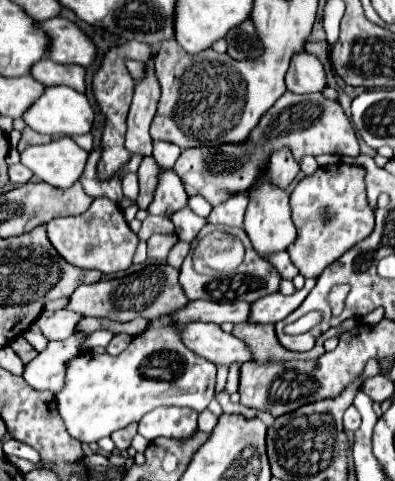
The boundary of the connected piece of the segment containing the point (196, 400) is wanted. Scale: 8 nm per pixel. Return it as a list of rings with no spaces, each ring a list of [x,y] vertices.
[[[153,328],[135,336],[131,344],[117,356],[85,352],[67,366],[67,384],[57,396],[59,414],[69,436],[79,442],[93,444],[111,432],[139,422],[141,416],[159,406],[179,406],[201,412],[215,398],[223,412],[239,412],[243,416],[259,414],[267,426],[275,417],[265,412],[247,410],[241,404],[231,404],[227,392],[215,390],[215,364],[185,348],[173,328]]]

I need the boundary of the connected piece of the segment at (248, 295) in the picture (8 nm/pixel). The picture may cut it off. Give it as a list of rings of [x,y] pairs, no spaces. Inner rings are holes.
[[[237,228],[237,238],[241,238],[243,246],[245,246],[245,258],[243,258],[243,264],[239,264],[237,272],[233,276],[225,276],[225,278],[211,278],[211,276],[201,276],[193,270],[193,264],[191,264],[191,256],[185,258],[183,266],[181,266],[181,274],[179,274],[179,282],[185,290],[185,294],[189,296],[189,300],[217,300],[217,302],[223,302],[223,300],[245,300],[245,302],[253,302],[253,300],[259,300],[267,294],[273,294],[273,292],[279,292],[279,284],[281,284],[281,274],[277,272],[277,268],[263,260],[253,248],[251,248],[251,242],[245,234],[243,228]]]

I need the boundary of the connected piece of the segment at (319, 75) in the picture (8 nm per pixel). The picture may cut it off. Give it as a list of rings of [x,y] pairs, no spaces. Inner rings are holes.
[[[299,52],[291,60],[291,68],[287,72],[287,90],[295,94],[311,94],[323,92],[327,88],[327,74],[323,64],[311,56],[309,52]]]

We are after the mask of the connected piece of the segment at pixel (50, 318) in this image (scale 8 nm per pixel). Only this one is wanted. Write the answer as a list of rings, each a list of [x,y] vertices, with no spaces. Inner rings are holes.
[[[45,310],[43,316],[35,322],[41,332],[49,338],[49,340],[65,340],[67,336],[71,336],[75,332],[75,326],[81,322],[81,314],[79,312],[71,312],[71,310],[57,310],[57,312],[49,312]]]

